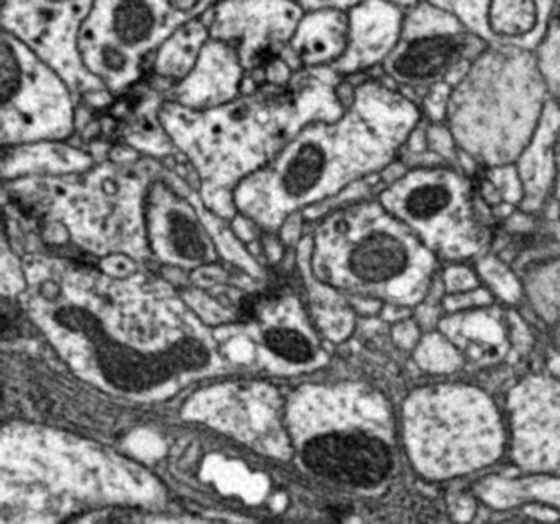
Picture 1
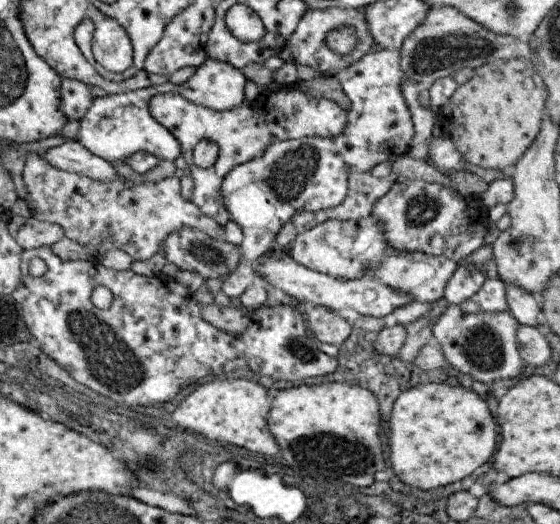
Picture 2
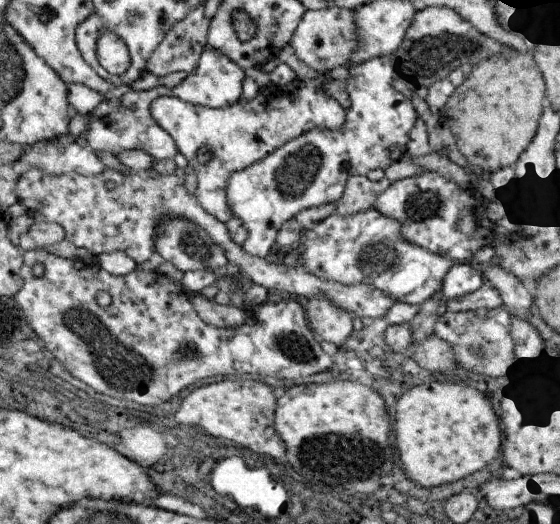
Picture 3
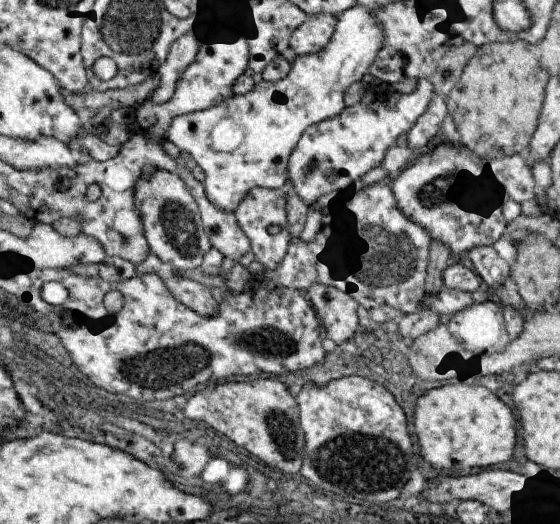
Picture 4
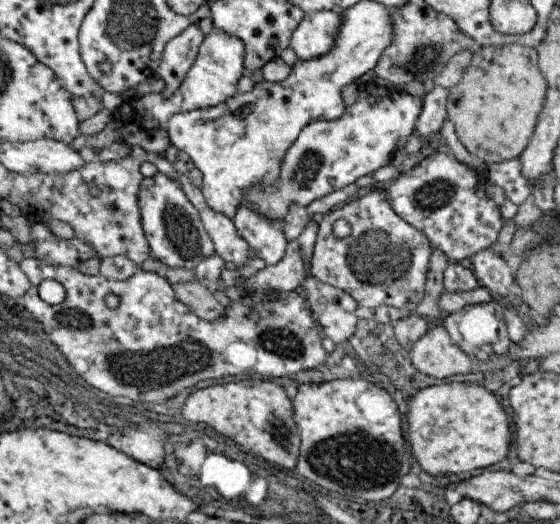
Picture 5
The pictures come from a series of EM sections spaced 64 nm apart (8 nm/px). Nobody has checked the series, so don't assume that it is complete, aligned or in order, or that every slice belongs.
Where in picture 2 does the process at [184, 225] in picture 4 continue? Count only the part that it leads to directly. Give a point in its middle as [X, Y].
[192, 251]

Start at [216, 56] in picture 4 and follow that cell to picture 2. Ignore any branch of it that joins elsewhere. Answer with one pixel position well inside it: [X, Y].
[115, 127]

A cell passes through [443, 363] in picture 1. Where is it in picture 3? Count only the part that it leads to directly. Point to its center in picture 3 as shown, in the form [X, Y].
[433, 355]

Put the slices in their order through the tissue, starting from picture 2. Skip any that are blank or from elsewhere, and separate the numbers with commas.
2, 3, 1, 5, 4

